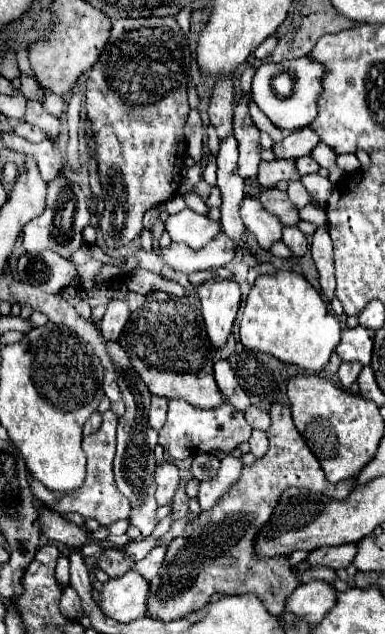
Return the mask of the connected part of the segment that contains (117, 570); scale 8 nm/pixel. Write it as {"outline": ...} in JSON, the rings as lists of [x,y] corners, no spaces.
{"outline":[[[105,549],[101,553],[101,557],[97,559],[97,563],[93,565],[93,571],[101,569],[105,571],[109,577],[121,577],[125,571],[129,571],[133,567],[133,563],[117,549]]]}

